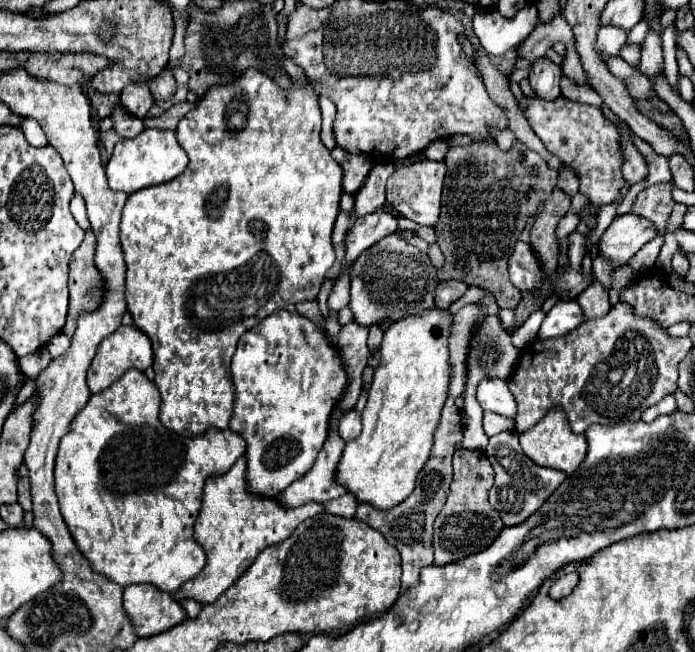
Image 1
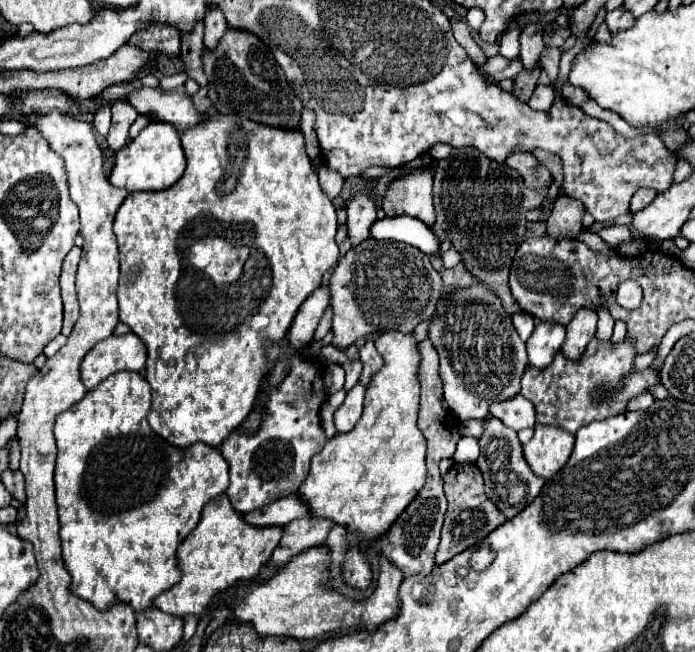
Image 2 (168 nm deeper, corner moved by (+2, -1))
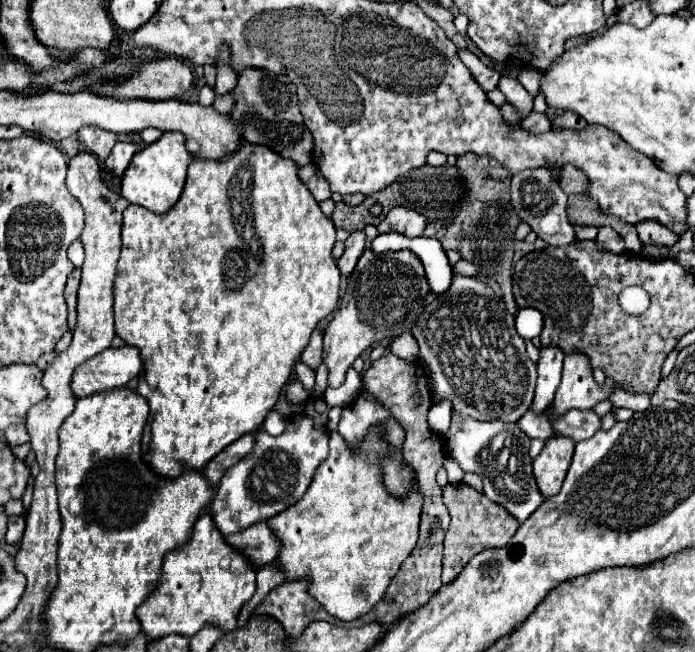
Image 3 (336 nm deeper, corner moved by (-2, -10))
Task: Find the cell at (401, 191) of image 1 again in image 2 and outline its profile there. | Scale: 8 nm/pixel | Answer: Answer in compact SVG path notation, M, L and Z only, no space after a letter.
M418 167L406 173L404 177L396 177L390 181L382 209L388 217L394 215L410 215L426 223L428 227L434 225L434 205L432 205L432 167Z

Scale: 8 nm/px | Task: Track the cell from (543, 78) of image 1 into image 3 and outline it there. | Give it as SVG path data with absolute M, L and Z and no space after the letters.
M528 114L528 118L524 118L524 122L520 124L522 130L530 132L530 134L542 134L546 130L550 130L550 120L544 116L544 114Z

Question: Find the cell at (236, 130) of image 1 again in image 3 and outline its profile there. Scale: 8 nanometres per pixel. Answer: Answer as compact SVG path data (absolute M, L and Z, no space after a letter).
M244 144L228 160L194 158L194 162L188 168L184 192L172 210L156 214L136 204L130 204L124 210L122 256L118 260L118 272L114 278L114 326L116 336L120 336L128 346L136 346L140 350L144 378L140 378L136 392L144 396L150 404L152 440L150 450L144 456L144 462L150 466L152 472L160 474L162 478L178 478L184 472L202 470L228 444L262 426L266 414L274 408L276 400L280 398L282 388L286 386L292 374L292 366L300 358L302 350L308 346L314 328L338 306L340 272L336 260L332 258L334 242L336 228L332 226L332 220L322 214L310 190L300 182L296 164L280 158L276 152L264 146L254 144Z

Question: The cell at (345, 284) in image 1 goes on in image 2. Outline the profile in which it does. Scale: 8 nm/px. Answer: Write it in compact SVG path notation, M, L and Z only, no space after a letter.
M330 307L330 309L326 309L326 313L322 315L322 319L320 319L320 325L318 325L316 333L314 333L314 339L322 339L322 337L324 337L324 335L330 331L330 327L332 327L332 315L334 315L332 307Z

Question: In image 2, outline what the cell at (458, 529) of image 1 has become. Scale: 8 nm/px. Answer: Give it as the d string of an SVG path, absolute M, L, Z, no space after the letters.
M454 463L450 471L444 475L444 493L448 499L448 511L442 527L442 539L436 551L436 565L442 565L450 561L454 555L462 553L464 549L482 543L488 533L492 533L506 521L502 513L496 509L496 505L488 501L484 493L484 479L474 463Z

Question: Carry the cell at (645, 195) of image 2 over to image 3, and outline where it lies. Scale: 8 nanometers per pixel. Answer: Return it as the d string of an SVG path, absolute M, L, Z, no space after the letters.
M638 222L636 224L638 238L644 246L648 244L658 244L658 246L674 246L678 240L670 230L664 230L658 222Z

